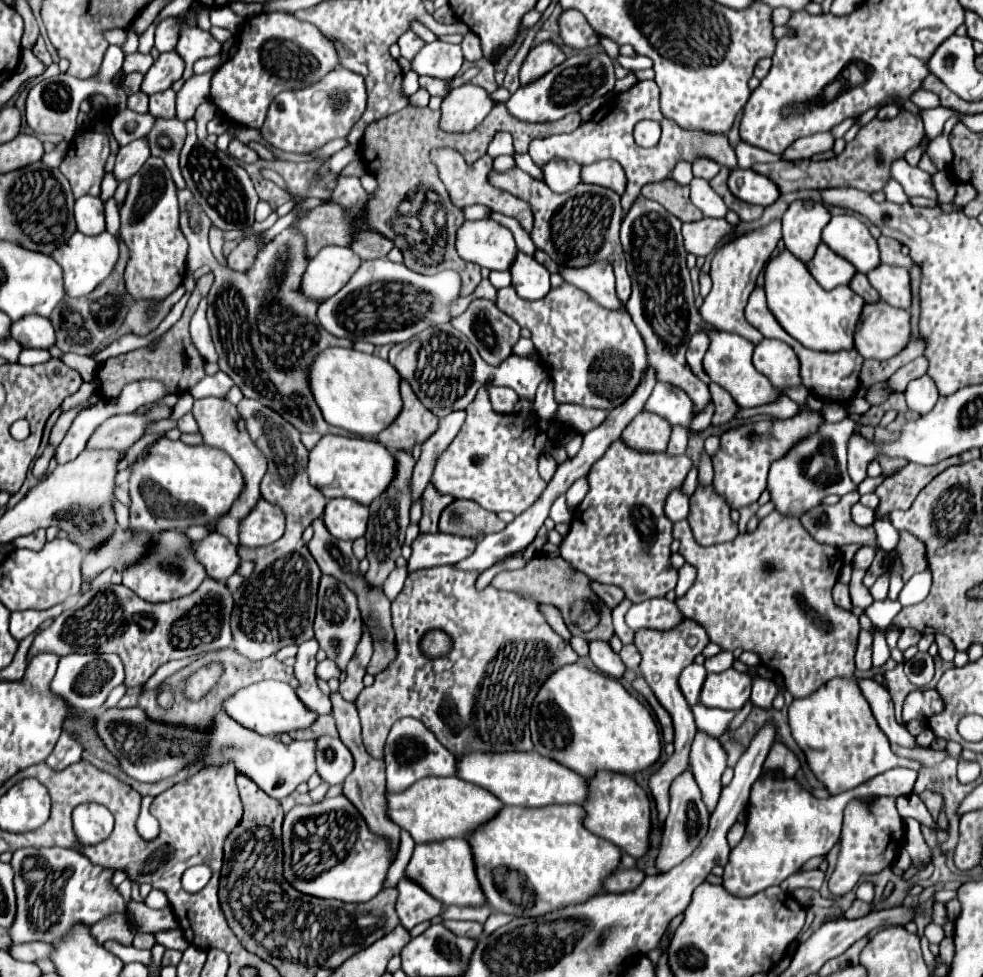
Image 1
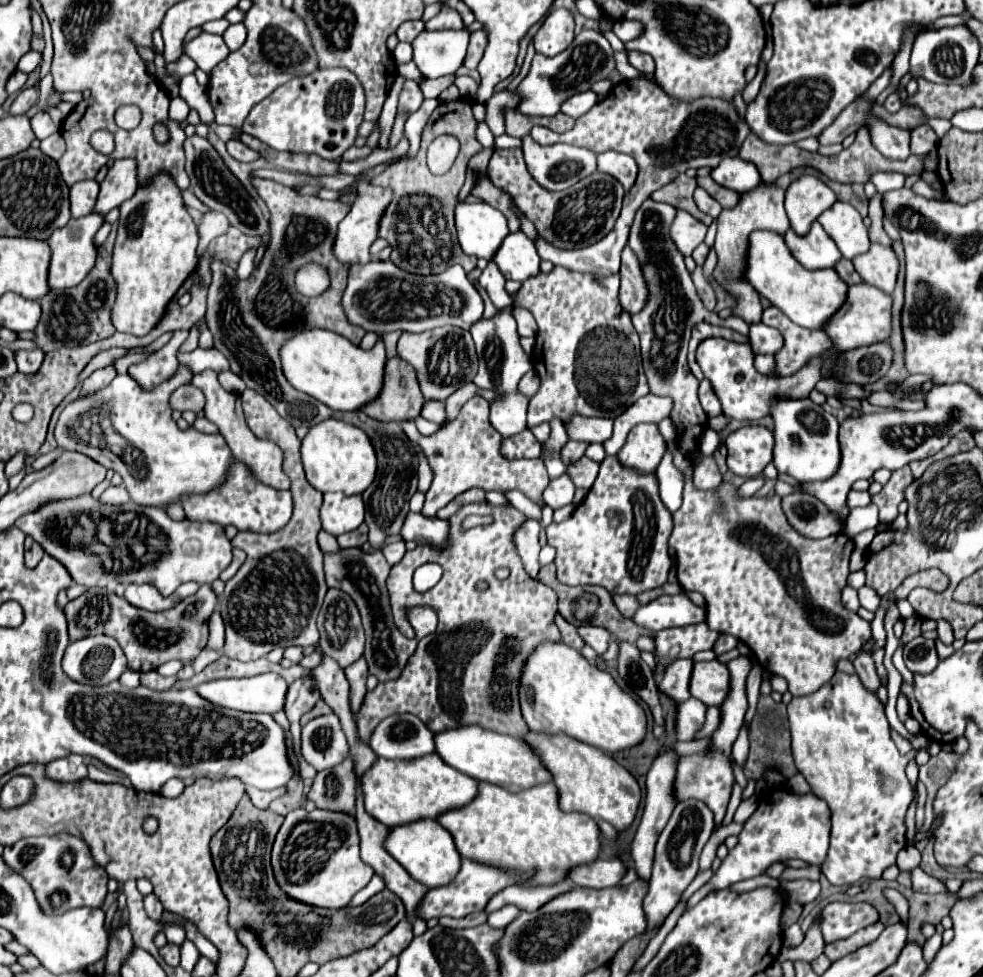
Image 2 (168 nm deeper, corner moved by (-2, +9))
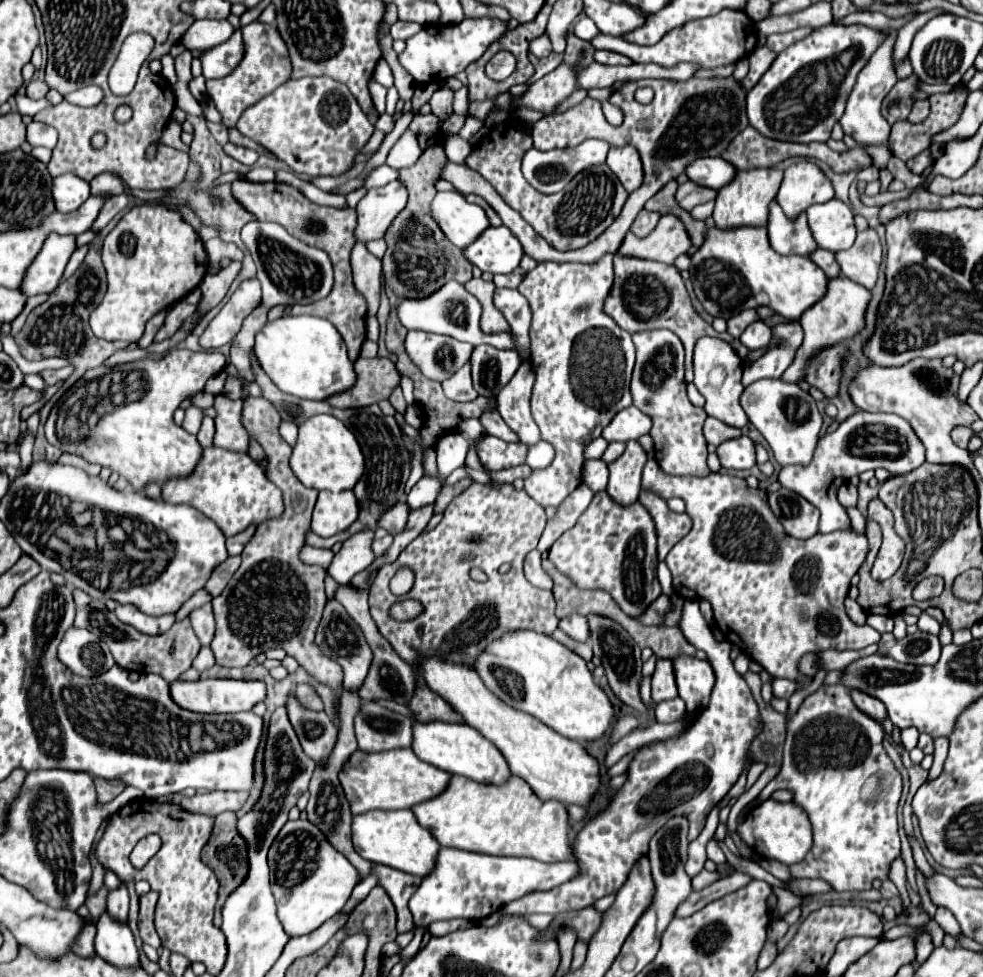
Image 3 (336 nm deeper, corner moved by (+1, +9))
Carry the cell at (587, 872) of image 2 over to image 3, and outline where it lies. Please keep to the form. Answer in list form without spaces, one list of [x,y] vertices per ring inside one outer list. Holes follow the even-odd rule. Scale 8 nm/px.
[[[445,849],[437,857],[437,865],[429,877],[425,877],[419,889],[409,901],[415,927],[429,927],[433,921],[447,921],[455,917],[465,917],[471,921],[481,921],[491,913],[499,911],[505,901],[523,897],[529,891],[553,889],[561,883],[571,881],[579,875],[577,861],[541,863],[535,859],[521,857],[493,857],[483,853]]]

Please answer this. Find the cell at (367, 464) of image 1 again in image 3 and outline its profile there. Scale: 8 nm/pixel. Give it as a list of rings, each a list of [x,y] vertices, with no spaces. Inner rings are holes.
[[[315,415],[299,425],[299,437],[291,455],[291,469],[297,479],[317,491],[353,489],[365,471],[365,457],[355,435],[333,415]]]

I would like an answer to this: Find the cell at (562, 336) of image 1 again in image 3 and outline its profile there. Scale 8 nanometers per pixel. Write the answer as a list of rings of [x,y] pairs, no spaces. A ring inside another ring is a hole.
[[[609,255],[593,265],[543,261],[529,271],[519,285],[519,293],[527,297],[533,311],[529,361],[535,371],[535,385],[531,395],[531,415],[541,429],[543,441],[549,441],[557,451],[555,461],[547,469],[535,469],[533,475],[525,479],[525,491],[543,507],[561,505],[565,497],[581,485],[585,463],[583,447],[591,439],[599,437],[603,427],[607,427],[621,409],[633,405],[629,383],[635,365],[635,345],[631,341],[631,333],[621,329],[613,317],[603,311],[609,289],[613,287],[613,277],[613,255]]]

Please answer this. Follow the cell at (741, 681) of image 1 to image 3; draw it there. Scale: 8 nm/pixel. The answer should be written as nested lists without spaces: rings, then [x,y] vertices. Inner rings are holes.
[[[677,657],[673,659],[673,669],[677,677],[679,697],[687,703],[687,711],[703,711],[705,705],[709,705],[715,685],[715,673],[709,661],[701,661],[697,657]]]

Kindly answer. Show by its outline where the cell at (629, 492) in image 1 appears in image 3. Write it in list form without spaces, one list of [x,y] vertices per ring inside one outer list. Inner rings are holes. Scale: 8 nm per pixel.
[[[607,491],[595,493],[591,505],[579,517],[579,521],[565,531],[549,549],[549,561],[573,581],[579,589],[603,589],[629,617],[639,617],[651,601],[661,595],[661,585],[657,579],[657,529],[649,511],[635,501],[633,505],[619,505],[609,497]]]

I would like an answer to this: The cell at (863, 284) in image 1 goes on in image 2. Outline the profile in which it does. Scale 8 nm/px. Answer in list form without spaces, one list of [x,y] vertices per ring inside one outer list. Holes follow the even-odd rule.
[[[840,259],[840,261],[834,265],[834,271],[836,271],[836,273],[840,275],[840,279],[846,281],[848,285],[852,285],[852,283],[860,283],[860,281],[862,281],[860,275],[854,271],[852,261],[848,261],[848,259]]]

